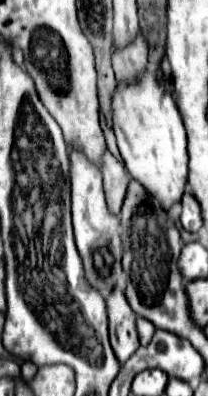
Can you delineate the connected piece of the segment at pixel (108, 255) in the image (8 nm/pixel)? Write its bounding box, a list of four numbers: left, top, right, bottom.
[69,153,121,297]

